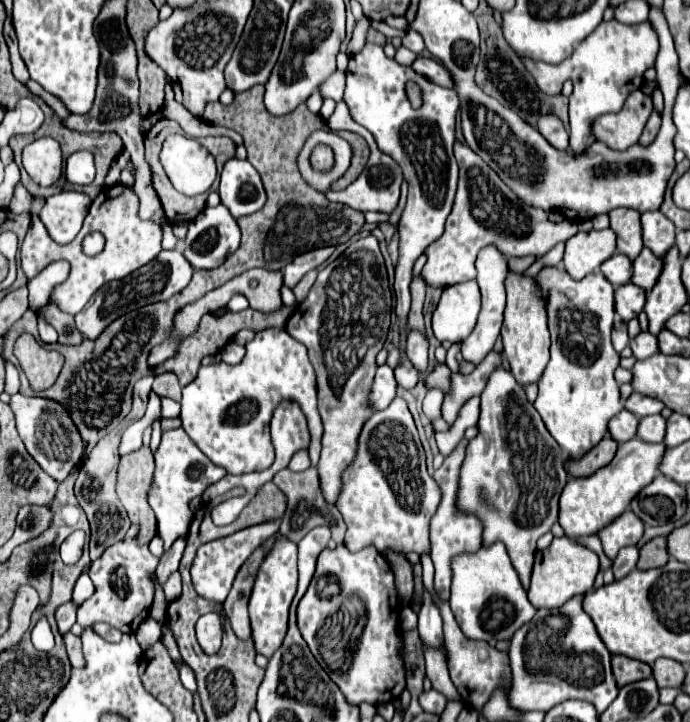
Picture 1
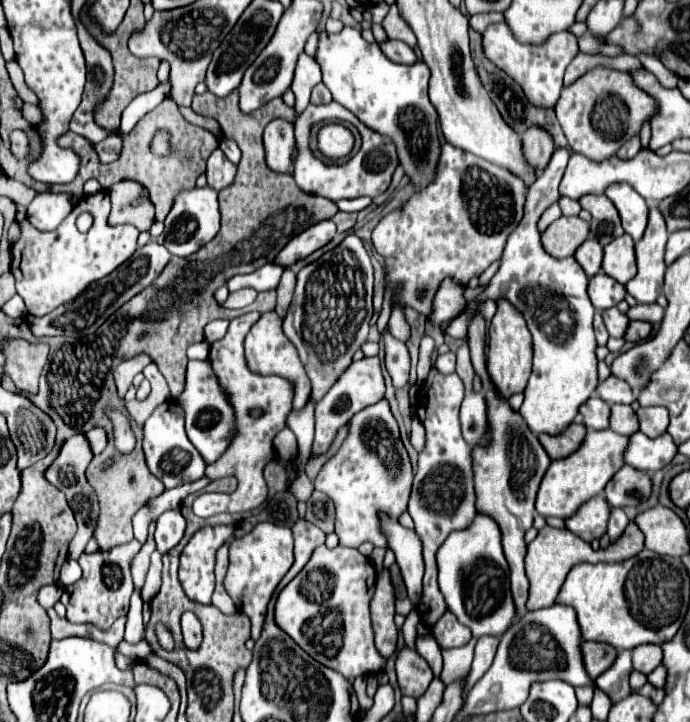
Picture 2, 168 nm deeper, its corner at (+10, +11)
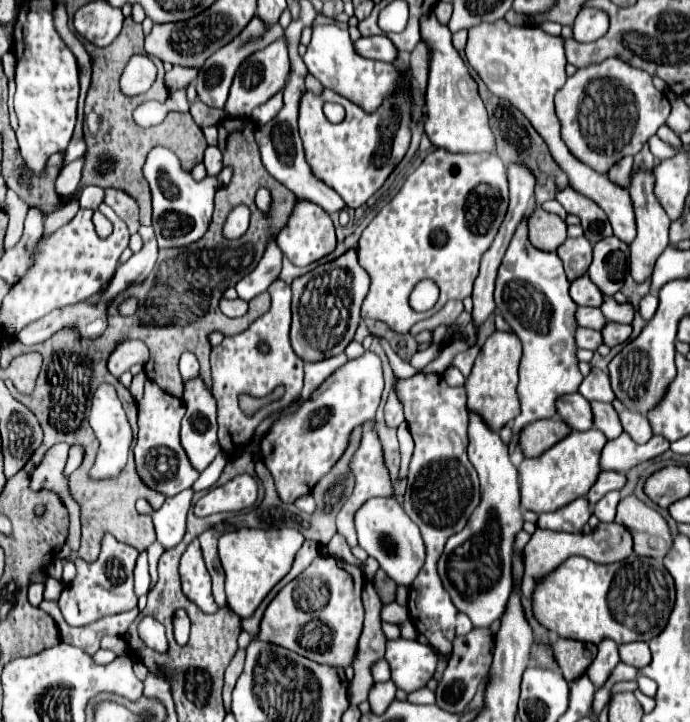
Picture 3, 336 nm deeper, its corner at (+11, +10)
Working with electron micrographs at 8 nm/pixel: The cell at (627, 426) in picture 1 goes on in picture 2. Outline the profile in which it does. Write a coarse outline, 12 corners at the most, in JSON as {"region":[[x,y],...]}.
{"region":[[598,396],[582,404],[588,430],[610,426],[610,404]]}

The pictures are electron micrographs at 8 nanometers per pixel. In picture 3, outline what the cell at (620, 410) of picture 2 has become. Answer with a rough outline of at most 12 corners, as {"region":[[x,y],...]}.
{"region":[[593,401],[593,427],[607,439],[623,433],[611,403]]}

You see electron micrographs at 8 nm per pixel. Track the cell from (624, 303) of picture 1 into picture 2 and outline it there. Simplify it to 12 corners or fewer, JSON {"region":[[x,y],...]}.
{"region":[[604,272],[590,278],[588,296],[596,310],[624,300],[626,286]]}

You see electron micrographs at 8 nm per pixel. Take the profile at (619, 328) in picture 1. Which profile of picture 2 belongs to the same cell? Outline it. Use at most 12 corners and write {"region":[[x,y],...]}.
{"region":[[602,314],[594,316],[594,334],[598,344],[606,346],[608,330],[604,326]]}

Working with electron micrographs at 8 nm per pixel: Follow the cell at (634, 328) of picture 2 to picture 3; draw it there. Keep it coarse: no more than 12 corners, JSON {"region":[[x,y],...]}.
{"region":[[607,323],[601,329],[603,343],[615,347],[631,335],[631,325]]}

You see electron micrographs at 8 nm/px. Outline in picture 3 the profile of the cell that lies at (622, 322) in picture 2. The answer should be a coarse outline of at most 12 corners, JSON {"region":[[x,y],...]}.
{"region":[[579,307],[575,319],[579,327],[601,329],[605,317],[595,307]]}

